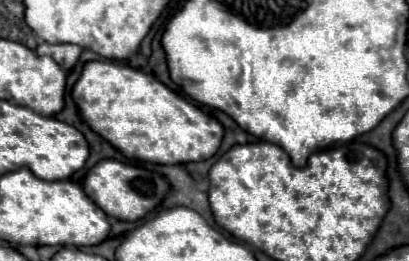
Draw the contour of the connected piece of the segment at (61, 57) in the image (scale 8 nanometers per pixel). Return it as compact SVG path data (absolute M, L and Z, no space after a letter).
M42 42L42 44L38 44L36 54L38 56L52 56L62 66L62 70L70 70L76 64L76 60L80 58L82 48L76 46L76 44L48 44L48 42Z

